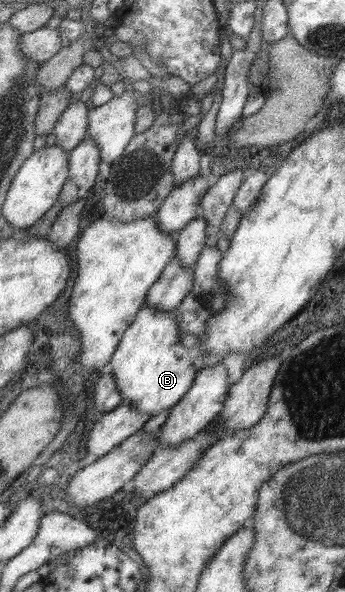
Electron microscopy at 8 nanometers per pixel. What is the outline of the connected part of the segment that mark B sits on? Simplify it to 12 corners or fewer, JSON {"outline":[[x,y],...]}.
{"outline":[[145,303],[109,362],[121,403],[150,417],[198,371],[172,312]]}

